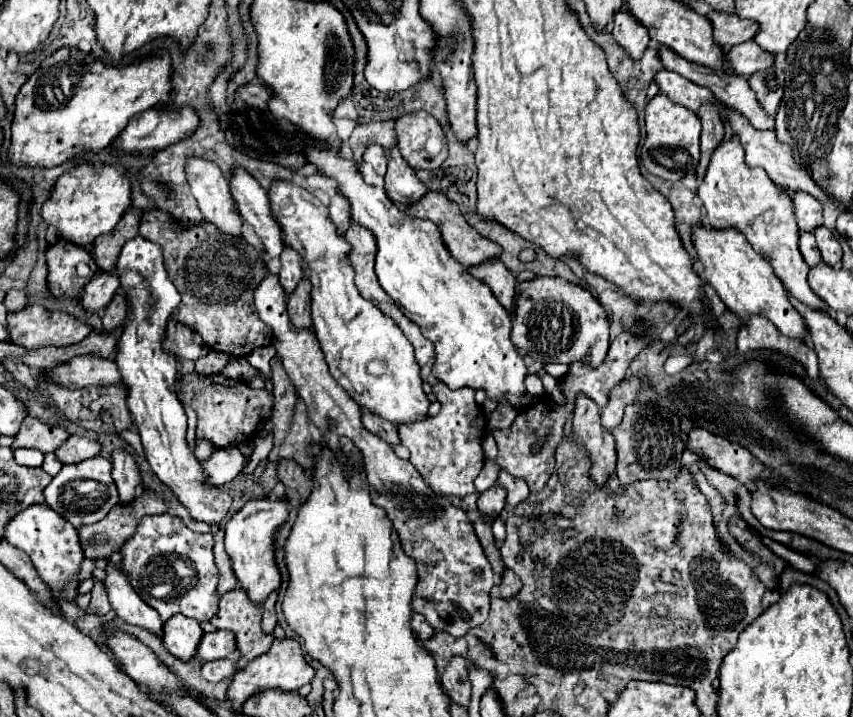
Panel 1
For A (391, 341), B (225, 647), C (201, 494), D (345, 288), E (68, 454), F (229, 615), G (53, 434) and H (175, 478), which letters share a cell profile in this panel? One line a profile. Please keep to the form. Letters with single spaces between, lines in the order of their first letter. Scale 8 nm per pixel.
A D
B
C H
E
F
G

